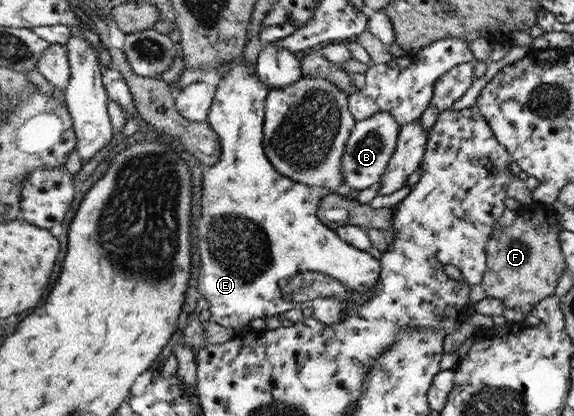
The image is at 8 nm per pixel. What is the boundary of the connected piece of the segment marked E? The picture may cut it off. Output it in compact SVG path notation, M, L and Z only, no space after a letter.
M241 56L239 58L240 64L232 66L232 69L229 69L229 72L223 77L220 77L219 84L217 85L217 90L215 93L215 100L212 102L210 115L207 117L207 122L211 125L211 128L219 136L219 141L221 143L221 155L219 160L215 162L214 165L206 167L203 179L202 179L202 198L200 205L202 206L202 214L198 219L196 219L196 231L198 231L199 236L194 236L196 239L196 245L198 245L198 253L200 254L201 266L200 274L198 275L198 287L197 289L201 292L206 301L210 303L209 311L211 313L211 320L216 321L224 327L230 327L234 329L236 335L241 337L250 321L253 319L266 319L267 317L272 317L272 315L280 315L289 309L294 309L298 307L297 303L292 303L287 301L287 298L284 297L282 288L280 288L280 281L290 279L292 276L298 275L300 272L320 272L338 281L341 281L344 285L347 285L347 288L351 291L351 297L349 299L339 299L336 297L318 297L312 300L314 307L308 307L312 309L314 319L319 322L323 322L326 325L338 324L342 321L343 311L346 306L351 306L356 302L361 302L362 300L370 300L372 296L375 295L375 285L378 284L379 278L382 273L382 265L380 260L376 260L370 252L360 250L340 239L336 235L336 231L328 229L326 224L322 223L317 216L318 205L320 201L324 199L327 195L330 195L330 192L322 187L316 187L314 185L304 185L303 182L298 182L295 178L286 177L281 173L276 171L276 168L270 163L270 160L266 157L263 148L263 124L266 123L266 101L269 89L267 85L264 85L263 80L260 80L256 71L248 69L248 66L245 64L245 59Z

